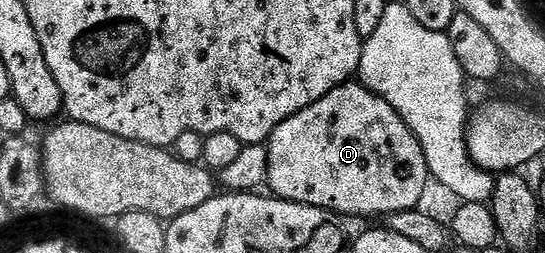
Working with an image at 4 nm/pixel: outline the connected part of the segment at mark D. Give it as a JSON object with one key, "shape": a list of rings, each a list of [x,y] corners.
{"shape":[[[358,81],[342,83],[321,97],[321,101],[313,101],[313,105],[281,121],[265,146],[269,157],[266,186],[271,187],[272,196],[322,211],[334,211],[336,215],[362,217],[370,221],[374,215],[386,217],[413,211],[422,204],[419,202],[429,184],[425,153],[409,125],[405,125],[389,101],[377,97]]]}

